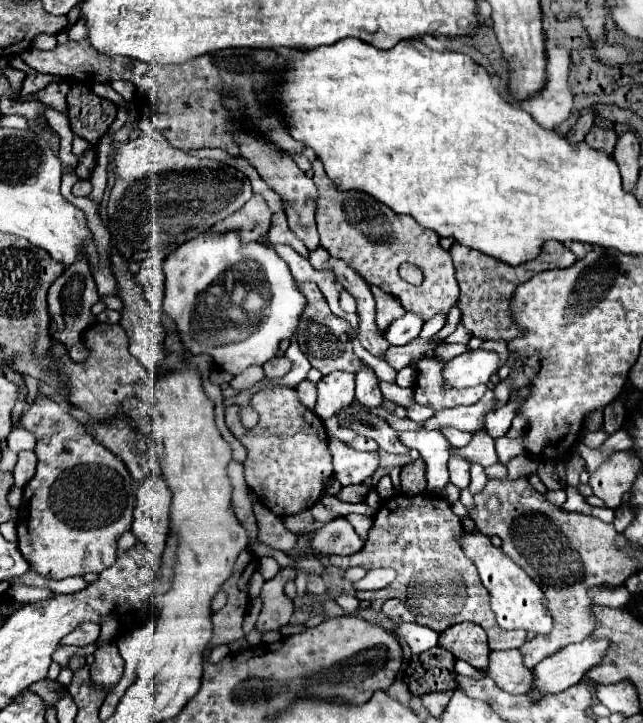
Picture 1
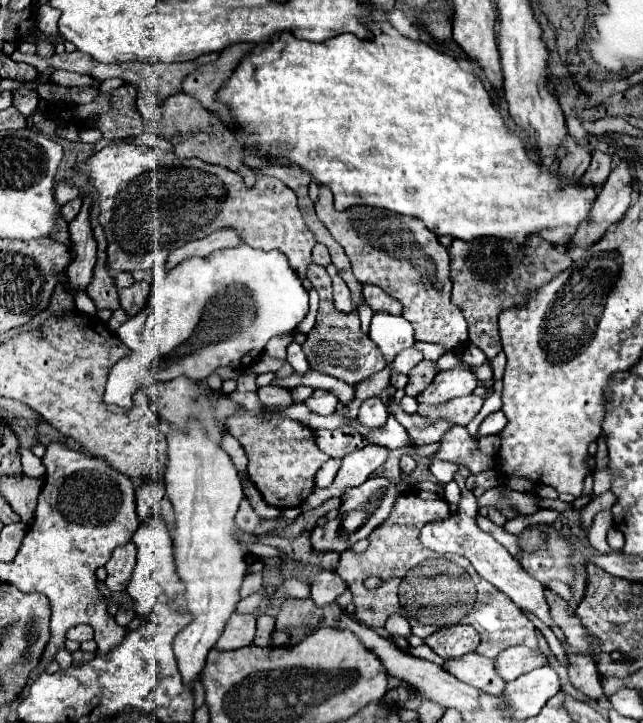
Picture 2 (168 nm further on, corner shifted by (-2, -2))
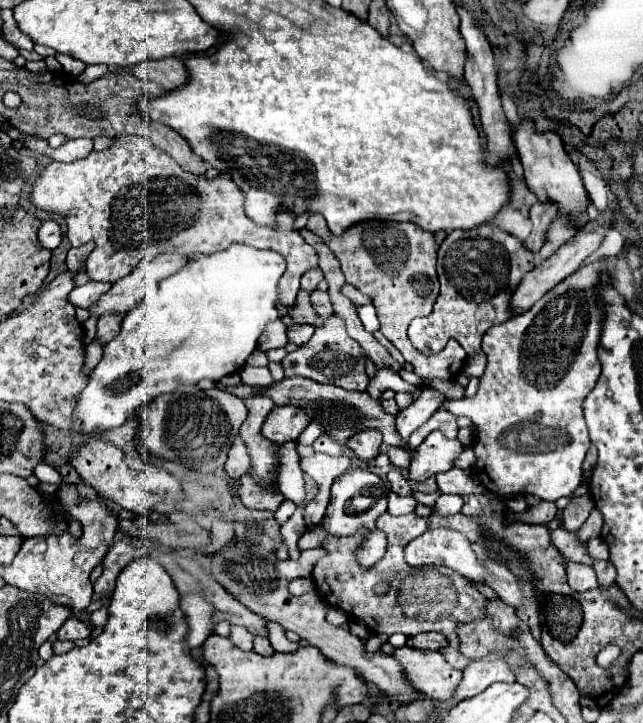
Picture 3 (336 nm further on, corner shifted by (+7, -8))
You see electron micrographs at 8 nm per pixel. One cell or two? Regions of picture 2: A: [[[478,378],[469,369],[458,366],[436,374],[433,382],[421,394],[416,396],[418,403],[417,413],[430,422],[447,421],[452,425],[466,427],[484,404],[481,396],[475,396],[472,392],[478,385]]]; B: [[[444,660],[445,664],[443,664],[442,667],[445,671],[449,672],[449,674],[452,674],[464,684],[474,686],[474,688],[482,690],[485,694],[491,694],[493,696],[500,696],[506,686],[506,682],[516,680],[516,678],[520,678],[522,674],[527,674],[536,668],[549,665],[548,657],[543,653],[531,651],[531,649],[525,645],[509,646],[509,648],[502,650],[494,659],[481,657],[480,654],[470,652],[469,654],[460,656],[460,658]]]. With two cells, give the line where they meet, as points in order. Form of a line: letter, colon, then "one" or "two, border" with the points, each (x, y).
A: two, border (472, 393), (453, 397), (442, 404), (418, 405)
B: two, border (494, 659), (493, 669), (505, 683)

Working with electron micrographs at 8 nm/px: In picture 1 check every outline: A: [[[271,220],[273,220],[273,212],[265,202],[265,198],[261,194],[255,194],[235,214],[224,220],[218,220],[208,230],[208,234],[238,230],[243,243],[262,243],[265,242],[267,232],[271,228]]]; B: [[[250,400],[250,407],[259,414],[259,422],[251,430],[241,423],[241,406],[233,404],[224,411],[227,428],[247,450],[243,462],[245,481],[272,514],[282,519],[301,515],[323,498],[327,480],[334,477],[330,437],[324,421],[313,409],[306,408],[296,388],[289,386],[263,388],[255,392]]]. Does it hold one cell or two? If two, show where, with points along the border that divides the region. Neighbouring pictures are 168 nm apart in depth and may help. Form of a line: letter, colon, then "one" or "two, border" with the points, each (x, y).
A: one
B: one

